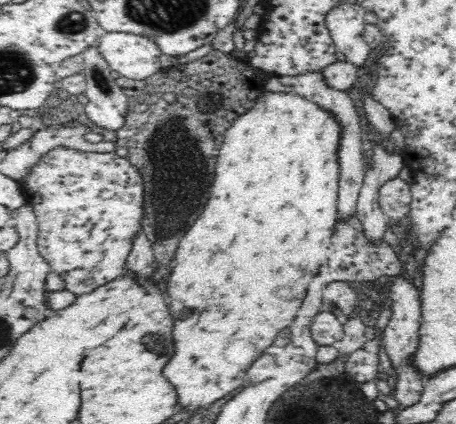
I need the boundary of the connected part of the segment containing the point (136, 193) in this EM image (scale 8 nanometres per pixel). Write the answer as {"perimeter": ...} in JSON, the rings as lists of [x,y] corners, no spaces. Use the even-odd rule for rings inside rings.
{"perimeter":[[[58,146],[58,148],[50,150],[48,154],[44,154],[44,156],[36,162],[36,166],[30,168],[28,176],[26,176],[22,182],[18,183],[26,202],[32,202],[32,205],[34,205],[34,215],[36,215],[39,226],[37,236],[38,250],[50,265],[51,272],[60,275],[64,279],[65,288],[71,293],[76,295],[88,294],[99,286],[105,285],[107,282],[113,281],[115,278],[125,274],[124,270],[127,270],[127,256],[133,247],[133,238],[138,231],[142,231],[141,222],[144,216],[144,189],[142,186],[143,180],[140,176],[141,174],[137,166],[134,166],[127,157],[120,157],[114,151],[108,153],[84,152],[82,150],[76,150],[75,148]]]}

